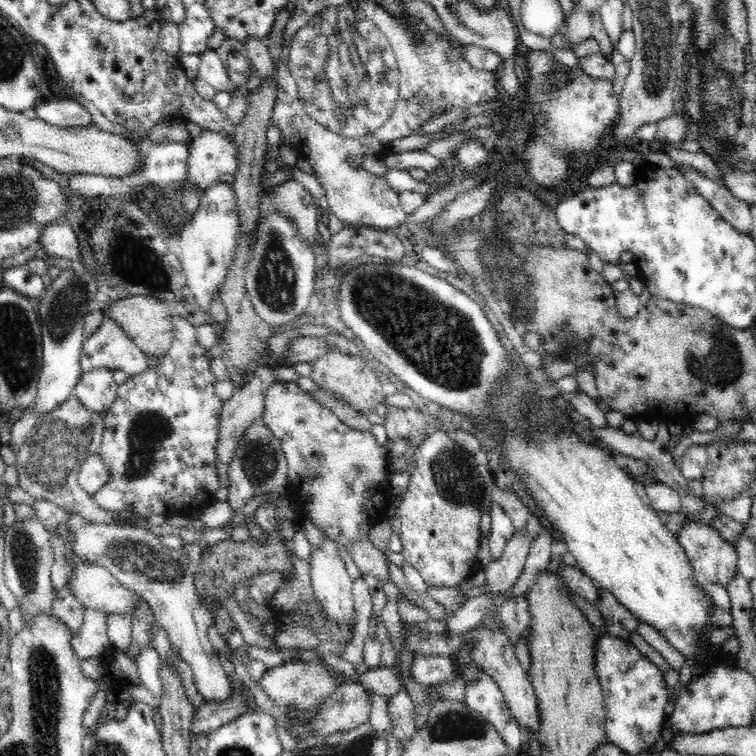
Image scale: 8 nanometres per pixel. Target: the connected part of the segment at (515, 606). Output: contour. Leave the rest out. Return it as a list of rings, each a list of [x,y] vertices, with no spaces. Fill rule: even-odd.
[[[524,596],[510,597],[504,600],[499,618],[503,629],[501,630],[515,645],[518,644],[520,634],[527,629],[531,616],[528,612],[528,603]]]

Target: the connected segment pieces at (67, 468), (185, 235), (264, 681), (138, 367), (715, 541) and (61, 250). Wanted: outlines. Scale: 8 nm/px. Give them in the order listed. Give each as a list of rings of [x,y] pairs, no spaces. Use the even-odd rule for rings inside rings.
[[[73,393],[60,406],[54,407],[46,416],[40,416],[33,430],[26,436],[24,446],[16,454],[18,485],[36,501],[45,501],[68,511],[78,513],[82,518],[96,523],[122,523],[113,512],[100,509],[94,496],[79,486],[81,465],[92,454],[99,453],[105,432],[106,415],[91,412]]]
[[[216,179],[206,190],[201,194],[198,210],[194,212],[192,220],[180,230],[178,241],[186,282],[196,303],[209,313],[210,303],[215,296],[219,296],[220,285],[232,264],[240,222],[236,193],[230,183]]]
[[[290,661],[282,663],[274,668],[268,669],[260,678],[259,684],[268,696],[281,706],[295,706],[298,713],[314,712],[316,708],[322,707],[328,698],[339,687],[338,680],[334,677],[330,670],[315,661]]]
[[[104,314],[99,328],[84,341],[79,367],[82,375],[106,367],[111,371],[122,370],[131,377],[150,366],[147,357],[126,335],[126,331],[112,317]]]
[[[691,520],[680,528],[677,536],[679,536],[677,541],[680,547],[685,551],[692,567],[704,583],[722,584],[725,587],[728,581],[738,573],[738,553],[735,546],[724,540],[715,528]]]
[[[55,221],[46,224],[46,228],[42,230],[42,236],[40,236],[40,243],[44,251],[53,256],[68,258],[68,260],[80,263],[80,256],[82,256],[80,241],[70,223]]]

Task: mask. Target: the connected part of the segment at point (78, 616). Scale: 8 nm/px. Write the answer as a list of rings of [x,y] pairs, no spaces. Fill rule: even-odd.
[[[70,583],[56,592],[56,596],[52,600],[53,614],[66,625],[72,635],[76,634],[84,620],[84,609],[85,606],[74,597]]]

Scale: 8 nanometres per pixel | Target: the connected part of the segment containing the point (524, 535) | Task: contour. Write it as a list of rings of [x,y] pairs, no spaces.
[[[529,512],[526,526],[515,531],[514,536],[506,544],[502,557],[499,560],[491,561],[483,568],[484,585],[467,589],[464,600],[467,601],[470,597],[483,595],[484,592],[487,592],[489,596],[499,594],[499,598],[502,598],[504,592],[508,592],[516,584],[516,580],[520,578],[528,559],[532,541],[542,531],[540,518],[534,512]]]

